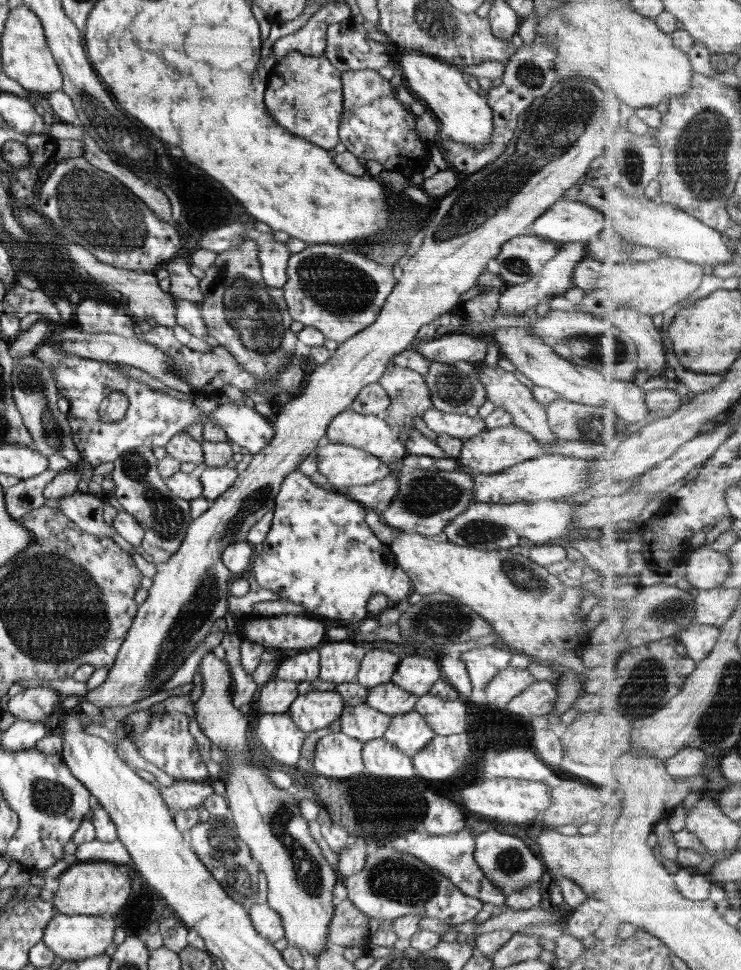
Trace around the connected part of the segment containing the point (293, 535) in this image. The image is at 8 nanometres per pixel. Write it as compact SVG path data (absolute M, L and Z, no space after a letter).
M302 471L287 474L274 500L272 528L249 568L254 581L262 588L271 590L276 598L304 606L313 617L346 620L346 625L356 624L369 616L367 604L374 594L384 594L391 599L393 605L407 599L412 593L410 578L397 566L391 547L382 544L368 528L365 516L366 509L362 505L338 492L330 492L323 486L314 484L311 477Z

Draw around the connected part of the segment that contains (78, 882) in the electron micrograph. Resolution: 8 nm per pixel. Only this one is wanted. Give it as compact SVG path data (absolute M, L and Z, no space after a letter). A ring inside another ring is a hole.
M83 861L76 862L75 864L69 866L58 877L58 891L56 891L52 899L56 912L67 915L114 917L114 912L126 904L128 894L130 894L130 890L132 890L130 876L126 874L126 868L128 867L106 861Z

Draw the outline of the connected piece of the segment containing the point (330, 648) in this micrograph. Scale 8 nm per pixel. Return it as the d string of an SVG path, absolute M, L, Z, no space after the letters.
M326 640L318 646L319 677L326 682L338 684L356 681L361 660L366 654L364 648L350 640L333 642Z

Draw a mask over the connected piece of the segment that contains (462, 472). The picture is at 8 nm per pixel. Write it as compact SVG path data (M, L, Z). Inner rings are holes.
M460 465L455 471L429 468L402 472L399 477L398 493L392 499L390 507L380 512L381 523L394 528L396 532L422 534L430 538L441 537L444 527L474 502L472 492L474 475L472 471Z

